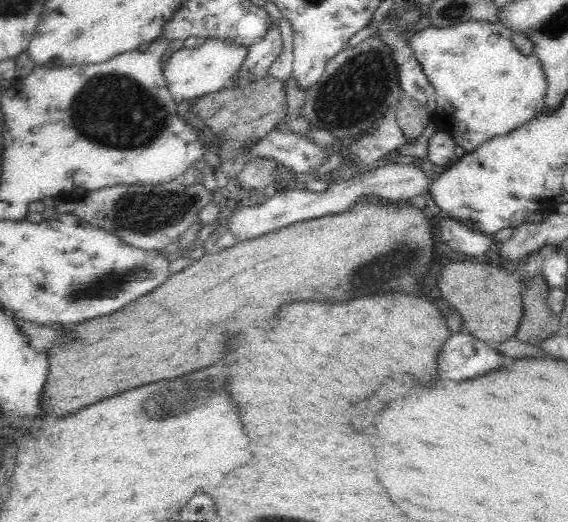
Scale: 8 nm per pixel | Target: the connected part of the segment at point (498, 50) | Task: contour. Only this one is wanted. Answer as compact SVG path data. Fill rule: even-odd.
M469 20L458 22L455 27L427 27L407 39L413 58L421 65L435 90L436 109L433 120L440 131L445 131L468 152L475 151L482 143L494 137L507 135L546 107L546 81L541 64L534 56L521 55L511 37L511 30L497 21Z

